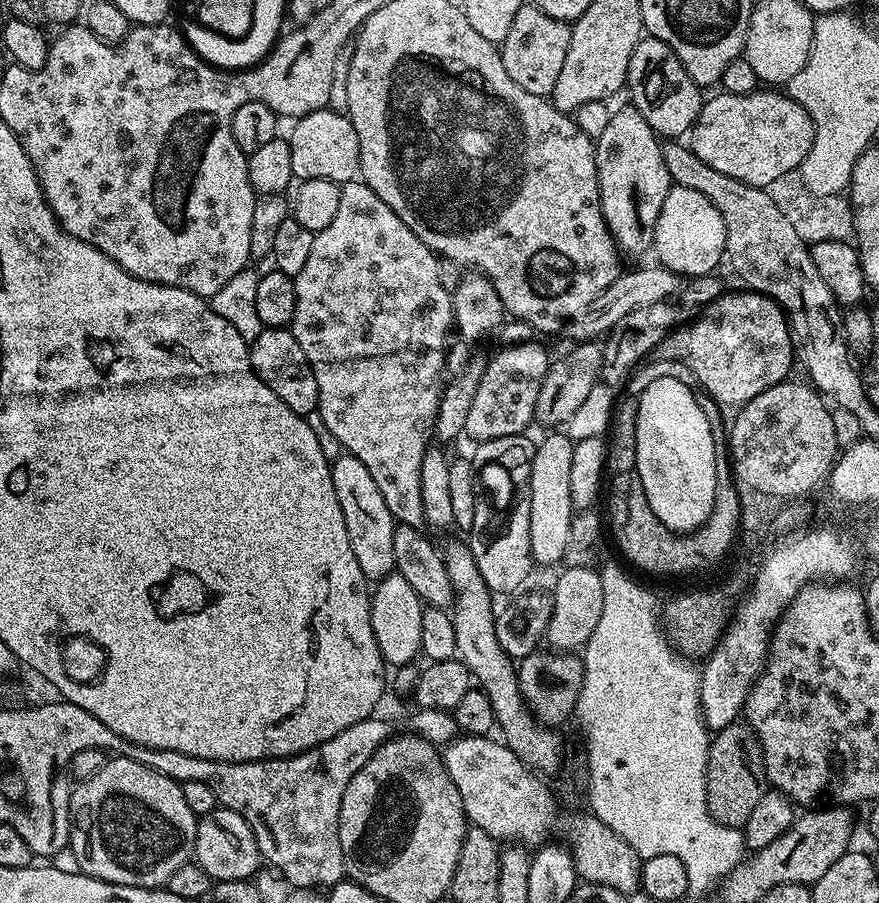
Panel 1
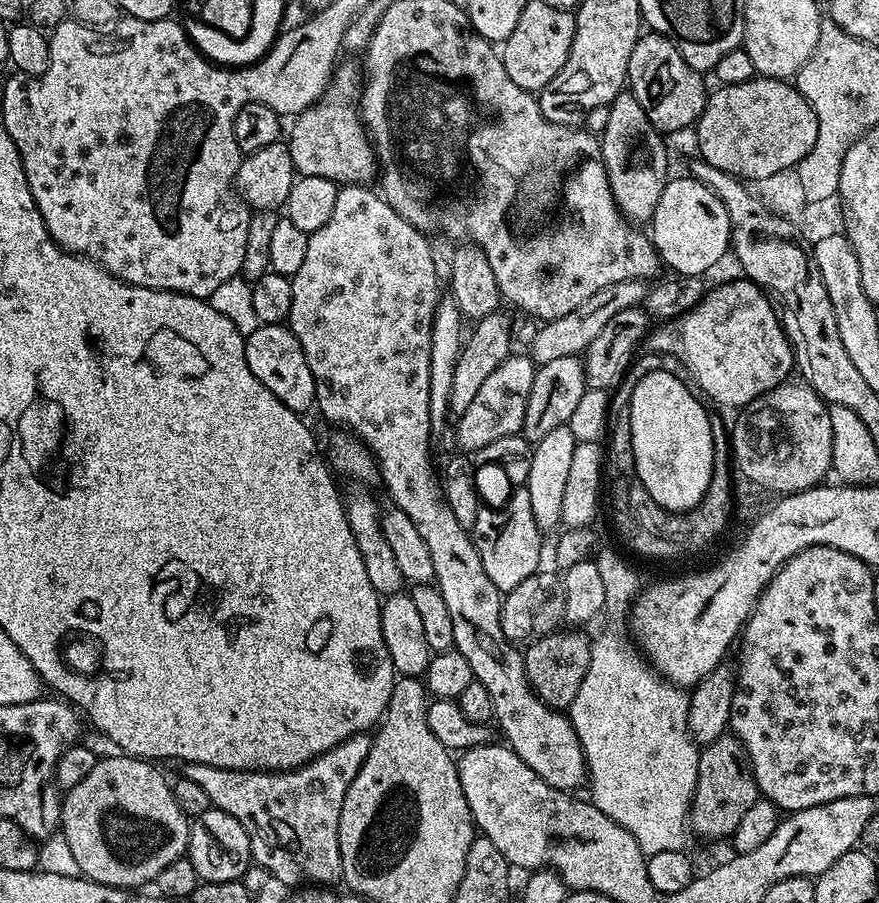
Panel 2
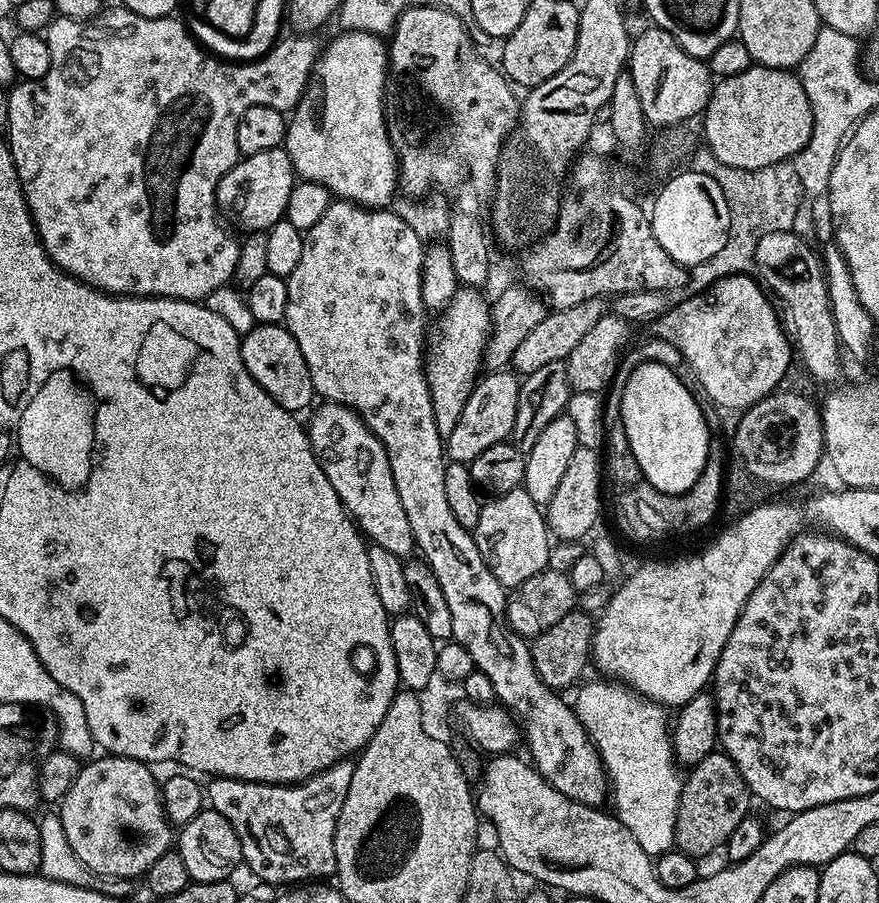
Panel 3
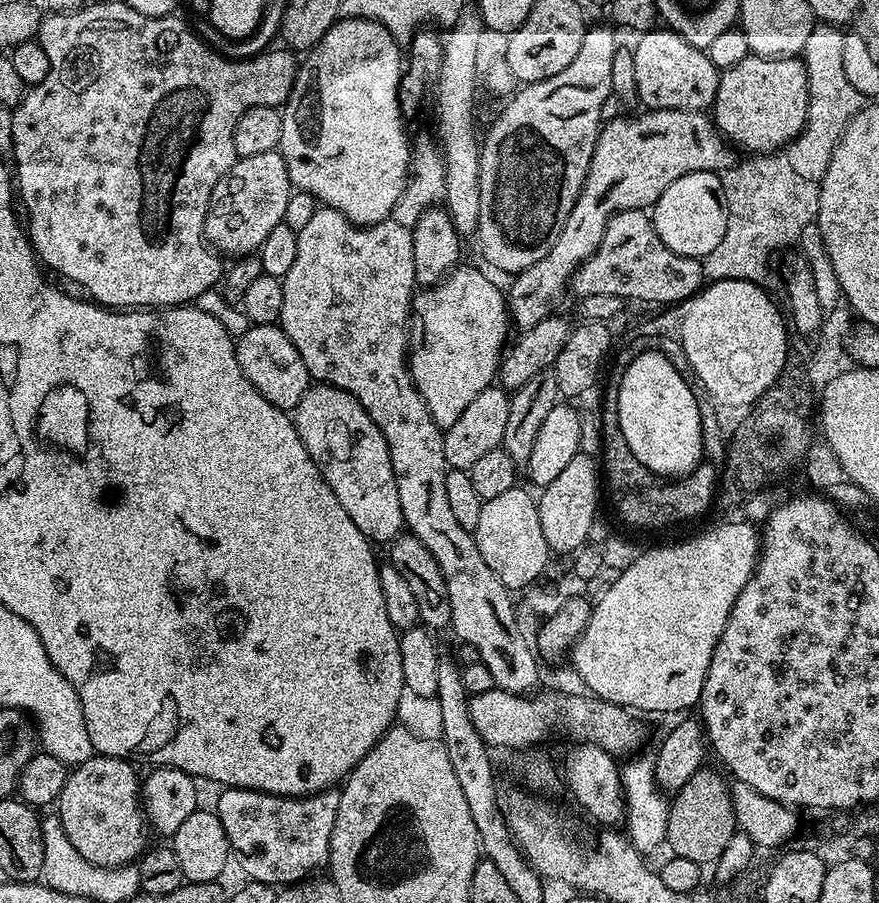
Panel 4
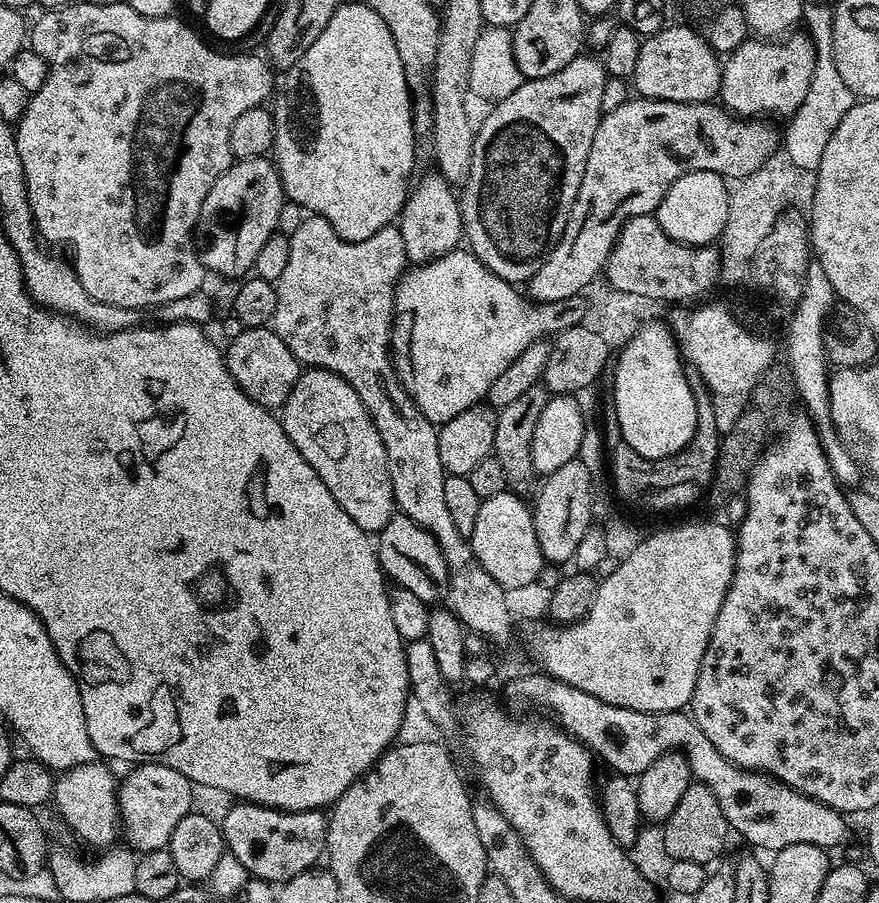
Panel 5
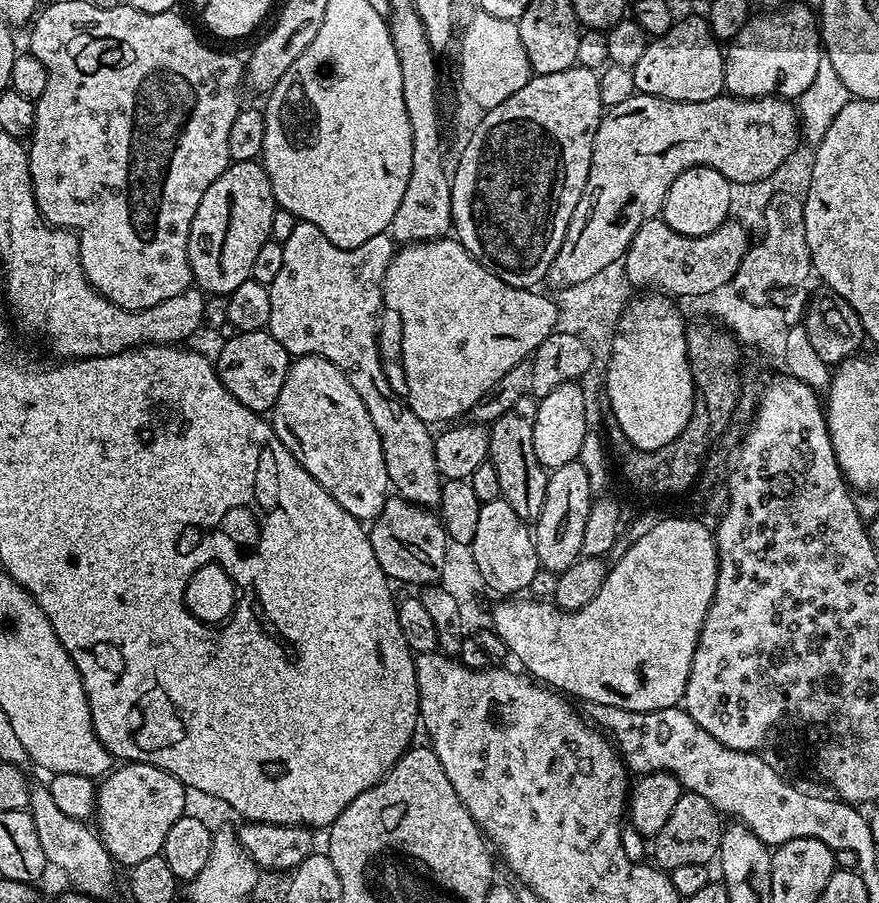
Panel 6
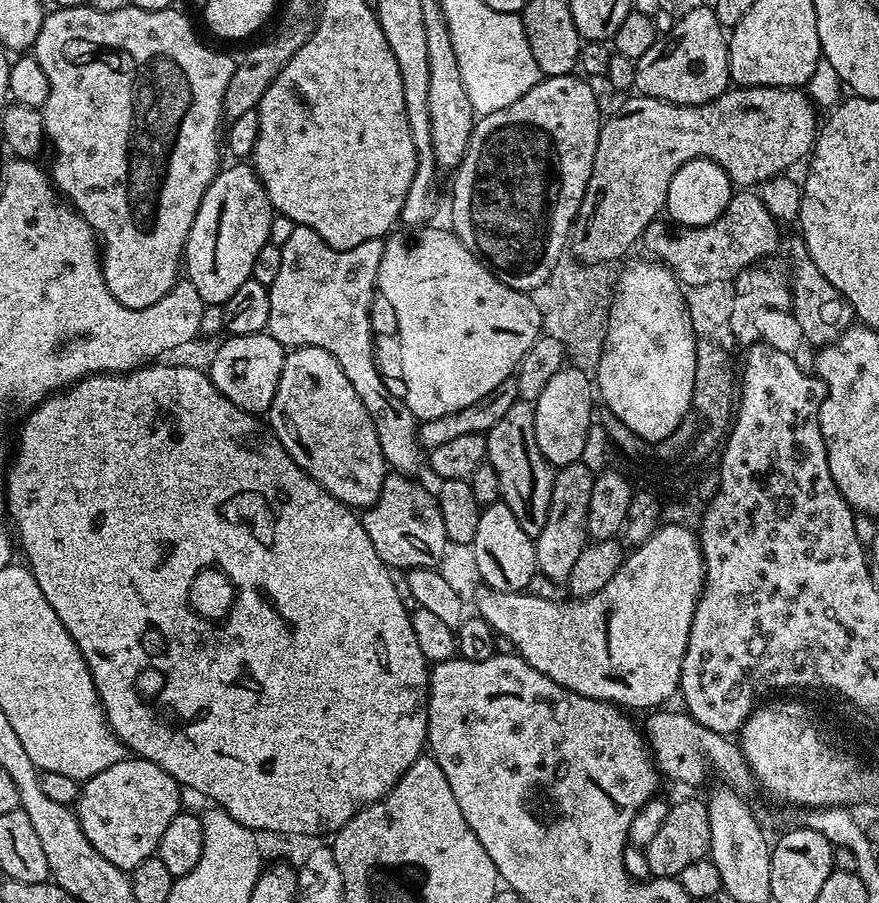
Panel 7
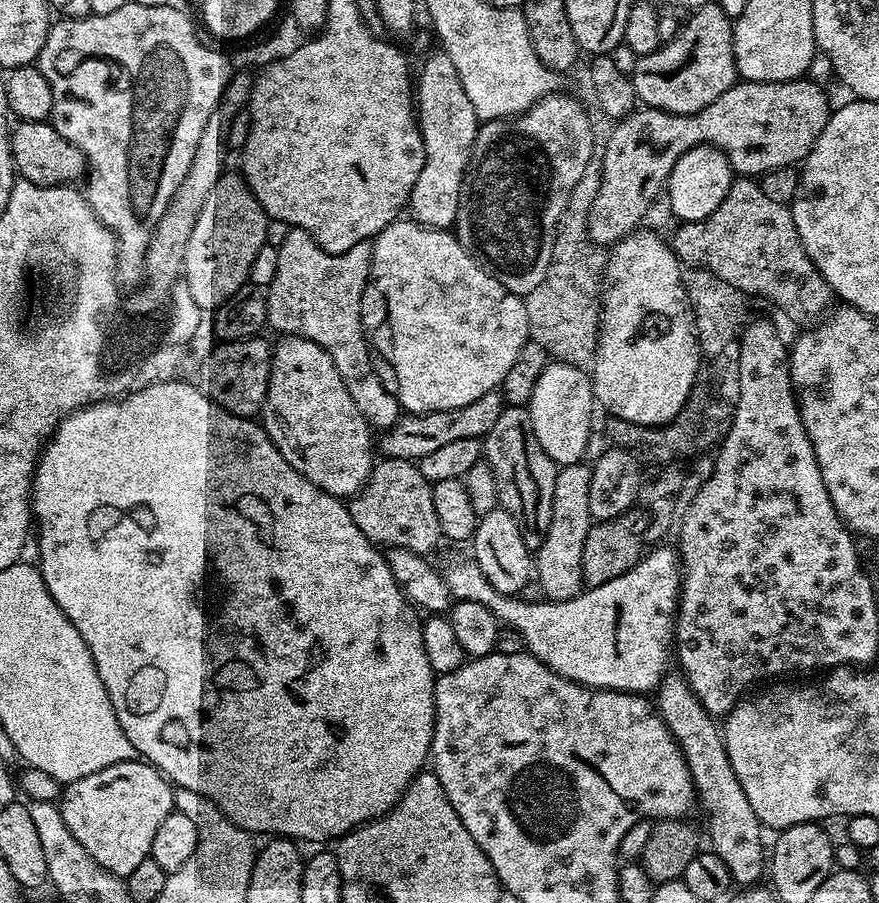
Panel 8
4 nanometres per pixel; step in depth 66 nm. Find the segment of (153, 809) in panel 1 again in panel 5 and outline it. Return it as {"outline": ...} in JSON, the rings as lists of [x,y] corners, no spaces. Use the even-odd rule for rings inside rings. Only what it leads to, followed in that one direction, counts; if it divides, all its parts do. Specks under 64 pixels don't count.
{"outline":[[[93,762],[63,769],[55,777],[51,803],[56,803],[64,824],[72,832],[77,832],[86,843],[98,850],[108,850],[117,842],[122,832],[120,823],[120,797],[118,795],[118,776],[115,776],[107,763]]]}

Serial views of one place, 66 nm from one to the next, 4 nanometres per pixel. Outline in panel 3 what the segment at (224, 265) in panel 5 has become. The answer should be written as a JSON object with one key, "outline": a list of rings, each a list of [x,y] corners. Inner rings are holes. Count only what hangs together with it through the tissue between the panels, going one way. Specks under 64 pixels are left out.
{"outline":[[[281,146],[250,154],[236,161],[236,165],[218,182],[216,207],[245,233],[264,232],[274,222],[285,217],[288,198],[296,183],[296,175],[289,154]]]}

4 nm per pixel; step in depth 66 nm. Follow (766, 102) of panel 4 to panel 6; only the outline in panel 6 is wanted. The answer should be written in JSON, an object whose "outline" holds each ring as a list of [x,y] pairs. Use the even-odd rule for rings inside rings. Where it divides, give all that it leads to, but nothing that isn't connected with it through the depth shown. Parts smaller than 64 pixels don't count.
{"outline":[[[804,4],[777,6],[753,15],[724,54],[724,92],[753,100],[759,96],[799,98],[810,86],[822,58],[820,25],[815,11]]]}

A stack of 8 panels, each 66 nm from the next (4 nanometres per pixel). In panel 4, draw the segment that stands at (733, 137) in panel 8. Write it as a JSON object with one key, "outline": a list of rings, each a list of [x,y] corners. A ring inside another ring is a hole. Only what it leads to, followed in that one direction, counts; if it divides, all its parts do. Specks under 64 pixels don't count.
{"outline":[[[650,108],[640,110],[637,116],[621,114],[607,121],[601,127],[600,137],[594,146],[594,158],[588,167],[588,173],[584,179],[582,190],[576,199],[576,205],[570,210],[566,218],[566,226],[562,226],[562,234],[554,246],[550,246],[550,254],[542,258],[542,262],[534,262],[526,270],[515,273],[511,277],[512,285],[506,288],[506,299],[508,301],[508,314],[513,325],[523,330],[538,326],[547,316],[553,315],[564,295],[569,295],[572,277],[598,250],[598,246],[604,237],[604,228],[608,221],[617,212],[626,210],[651,209],[657,198],[678,178],[682,178],[691,172],[720,172],[731,167],[734,163],[733,145],[724,139],[724,135],[717,130],[711,115],[703,111],[674,110],[673,108]]]}

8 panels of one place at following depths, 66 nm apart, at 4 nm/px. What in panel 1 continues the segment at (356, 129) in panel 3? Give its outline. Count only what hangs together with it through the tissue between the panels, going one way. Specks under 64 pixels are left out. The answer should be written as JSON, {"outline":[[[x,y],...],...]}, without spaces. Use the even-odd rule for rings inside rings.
{"outline":[[[331,107],[319,108],[307,116],[299,117],[292,128],[290,143],[292,148],[292,175],[297,181],[308,179],[328,179],[341,186],[357,175],[360,167],[360,151],[358,150],[358,134],[354,134],[354,126],[348,121],[347,115],[332,112]]]}

